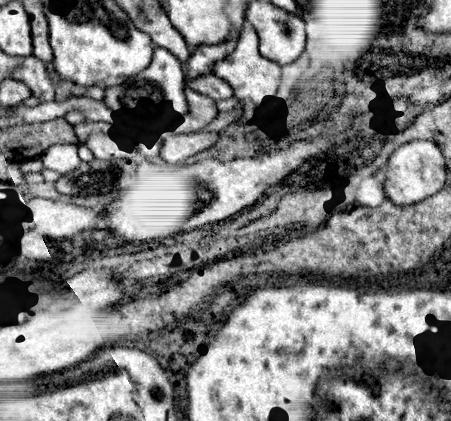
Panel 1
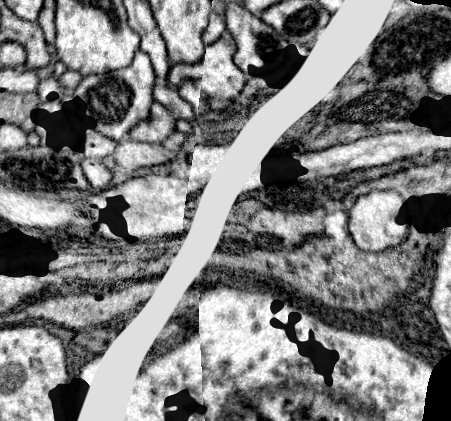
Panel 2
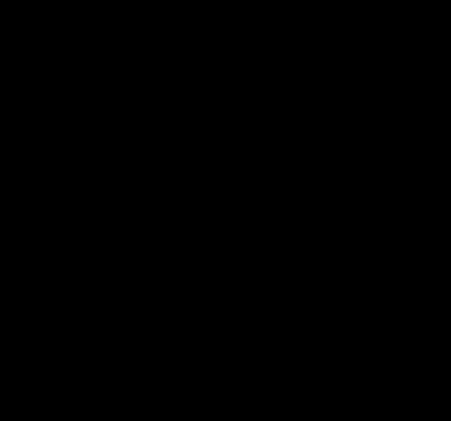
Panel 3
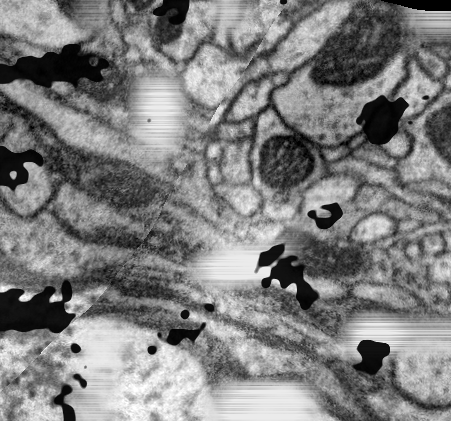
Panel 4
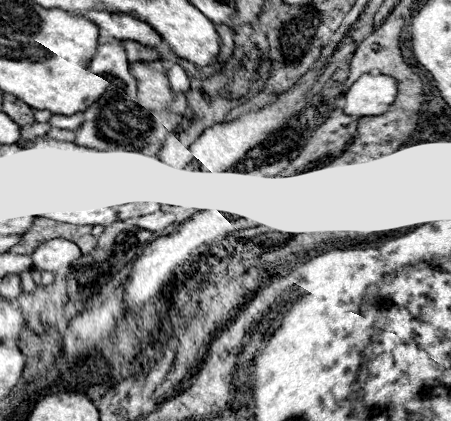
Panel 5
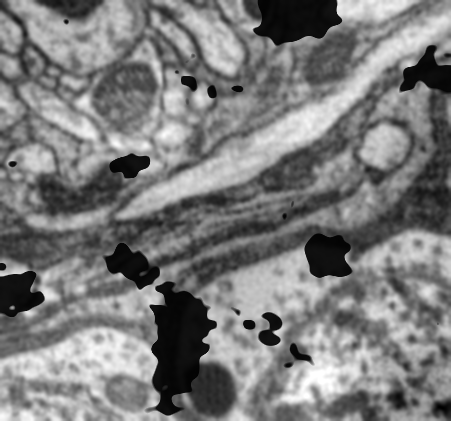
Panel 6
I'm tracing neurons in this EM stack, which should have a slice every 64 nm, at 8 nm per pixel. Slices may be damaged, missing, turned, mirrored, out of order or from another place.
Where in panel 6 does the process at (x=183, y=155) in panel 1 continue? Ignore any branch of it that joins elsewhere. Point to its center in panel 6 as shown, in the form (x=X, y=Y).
(x=174, y=134)

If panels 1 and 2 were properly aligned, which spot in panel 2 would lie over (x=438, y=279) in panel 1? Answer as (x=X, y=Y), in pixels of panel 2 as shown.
(x=396, y=337)

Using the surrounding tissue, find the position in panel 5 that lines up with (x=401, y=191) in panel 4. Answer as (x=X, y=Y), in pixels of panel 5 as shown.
(x=20, y=231)

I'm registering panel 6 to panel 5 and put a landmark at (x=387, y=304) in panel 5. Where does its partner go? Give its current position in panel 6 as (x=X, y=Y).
(x=349, y=324)

